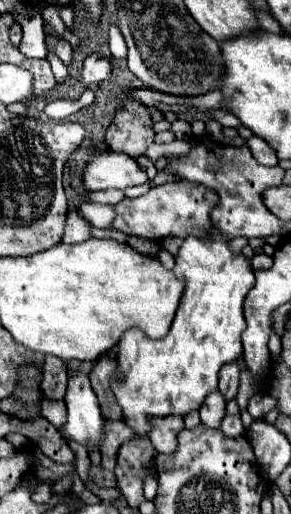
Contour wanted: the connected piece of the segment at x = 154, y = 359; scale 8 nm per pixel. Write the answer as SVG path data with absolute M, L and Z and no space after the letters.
M213 225L207 231L207 237L195 239L185 237L175 269L175 277L183 281L183 297L177 309L177 315L173 319L173 325L169 333L161 339L147 337L139 327L127 329L119 341L119 371L123 373L125 381L123 385L113 385L117 403L123 409L125 423L137 431L137 435L149 433L149 415L187 415L191 409L199 409L205 395L217 389L217 375L219 369L225 363L231 363L241 357L241 333L245 329L245 317L243 317L243 301L245 295L255 285L255 275L251 269L251 261L243 255L243 251L233 251L229 245L229 239L217 231Z

